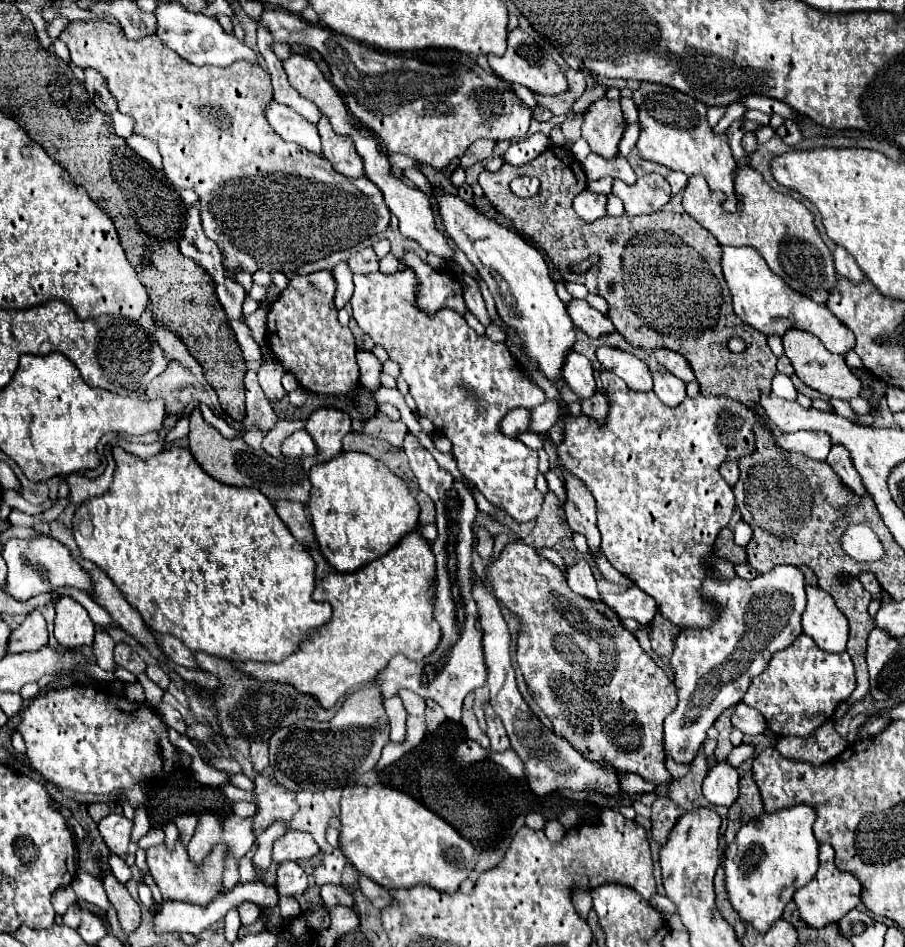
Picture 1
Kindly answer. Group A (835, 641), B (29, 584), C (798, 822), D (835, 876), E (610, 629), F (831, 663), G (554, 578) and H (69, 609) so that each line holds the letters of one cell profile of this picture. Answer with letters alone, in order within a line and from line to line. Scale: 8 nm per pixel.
A
B
C
D
E G
F
H

